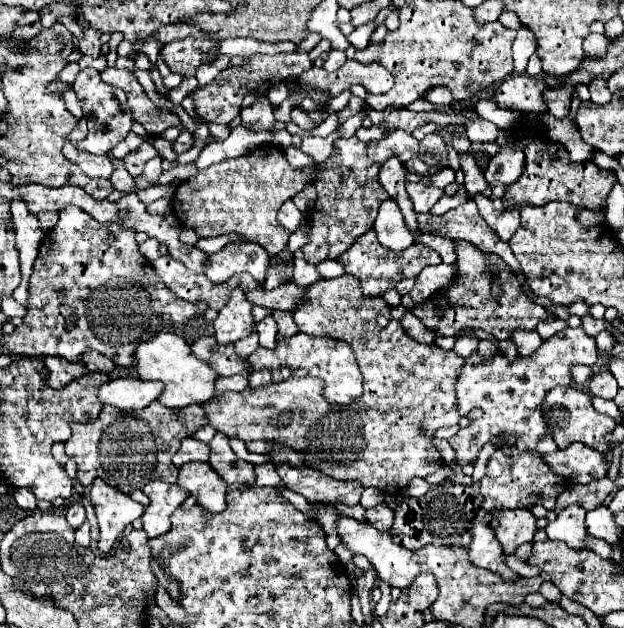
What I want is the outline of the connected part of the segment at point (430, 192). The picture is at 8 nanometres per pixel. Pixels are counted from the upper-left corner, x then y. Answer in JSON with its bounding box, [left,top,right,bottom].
[406,183,442,213]

